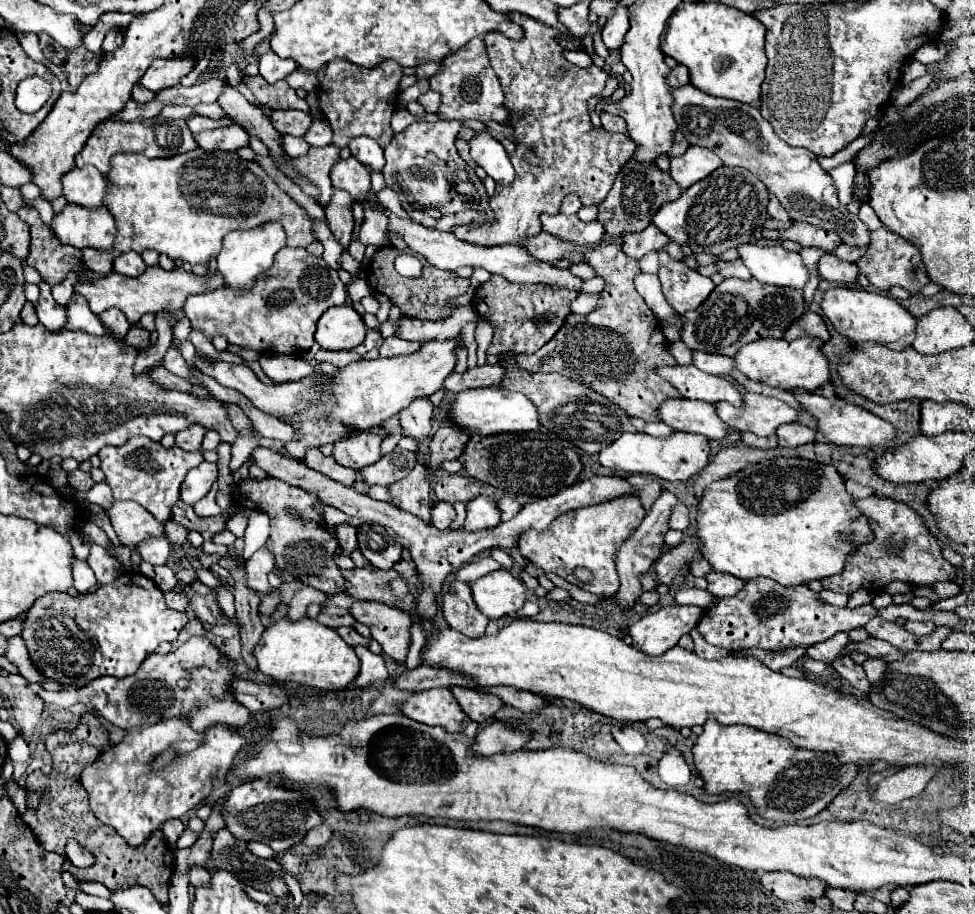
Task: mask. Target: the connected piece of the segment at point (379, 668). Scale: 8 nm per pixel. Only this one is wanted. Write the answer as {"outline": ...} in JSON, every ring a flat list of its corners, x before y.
{"outline":[[358,645,354,647,358,659,360,659,360,675,356,677,354,681,354,687,362,689,362,687,368,687,372,683,380,683,380,681,386,681,388,679,388,671,386,671,386,665,384,665,384,659,380,655,374,655,370,653,366,647]]}

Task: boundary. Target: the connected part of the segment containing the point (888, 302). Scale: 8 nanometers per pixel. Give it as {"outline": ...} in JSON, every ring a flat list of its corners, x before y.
{"outline":[[830,287,824,293,824,299,820,303,824,315,830,319,834,329,850,339,852,343,866,343,874,341,880,345,886,345,890,349,902,349,912,345,914,341,914,327,916,327,916,317,906,311,896,299,874,293,874,291,864,291,864,289,848,289,848,287]]}

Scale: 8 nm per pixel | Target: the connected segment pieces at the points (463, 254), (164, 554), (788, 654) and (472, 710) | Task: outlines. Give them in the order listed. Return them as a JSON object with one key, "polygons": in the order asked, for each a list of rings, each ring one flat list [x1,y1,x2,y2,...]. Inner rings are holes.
{"polygons":[[[386,211,390,217,390,235,392,233,400,233,402,239,408,243,408,247,422,255,430,265,440,267,440,269,448,269,448,271,456,271,458,267,470,265,470,267,482,267,490,273,498,273,502,277,506,277,508,281,514,283,546,283,546,285,564,285,570,287,574,291,580,293,580,285,582,279,574,277,568,269,556,269,550,263,538,263,536,259,530,259,530,255,526,255,526,251,522,251,522,247,518,245,496,245,496,247,480,247,474,243,464,243,460,239,454,239,452,233,442,233,436,229,428,229,418,225,412,219,398,219,394,213]],[[152,537,152,539,144,539,142,543,138,543,134,547,138,551,138,555,142,557,142,561,148,561,150,565,164,565,172,547,170,547,170,541,166,537,158,539,158,537]],[[796,647,796,649,786,649,782,653,770,653,770,651,762,651,762,649,742,649,742,651,748,651,754,659,766,663,766,667,774,669,774,671,780,671,784,667,790,667,794,665,806,651,806,647]],[[450,687,450,691,462,707,462,711,480,725,488,723,494,717,494,713,504,705,502,699,498,699,492,693,482,693,468,687]]]}

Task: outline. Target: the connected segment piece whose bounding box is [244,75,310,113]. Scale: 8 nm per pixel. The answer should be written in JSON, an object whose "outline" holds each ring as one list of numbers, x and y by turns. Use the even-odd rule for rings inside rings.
{"outline":[[250,75,250,79,246,77,246,83,244,83,252,93,254,97,264,105,272,107,272,109,300,109,304,113,310,113,310,105,300,99,296,95,296,91,292,87,288,87,286,81,276,81,274,85,268,85,260,75]]}

